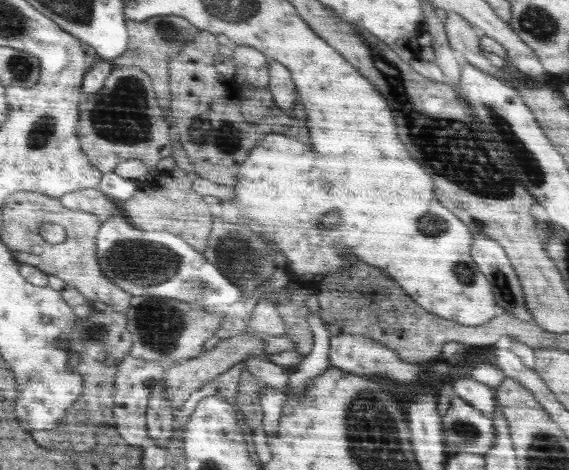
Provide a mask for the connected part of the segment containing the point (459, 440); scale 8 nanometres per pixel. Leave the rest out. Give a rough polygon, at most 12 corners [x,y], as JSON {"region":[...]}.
{"region":[[453,396],[442,418],[447,452],[494,448],[491,416]]}

